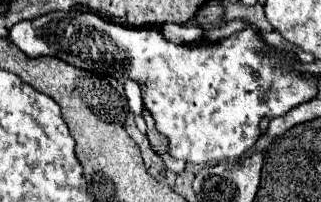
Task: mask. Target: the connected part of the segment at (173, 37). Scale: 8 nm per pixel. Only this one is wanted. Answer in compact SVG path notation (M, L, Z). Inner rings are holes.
M194 17L184 26L174 23L165 23L161 25L160 31L167 41L171 41L175 44L190 43L202 38L202 29L198 27Z

